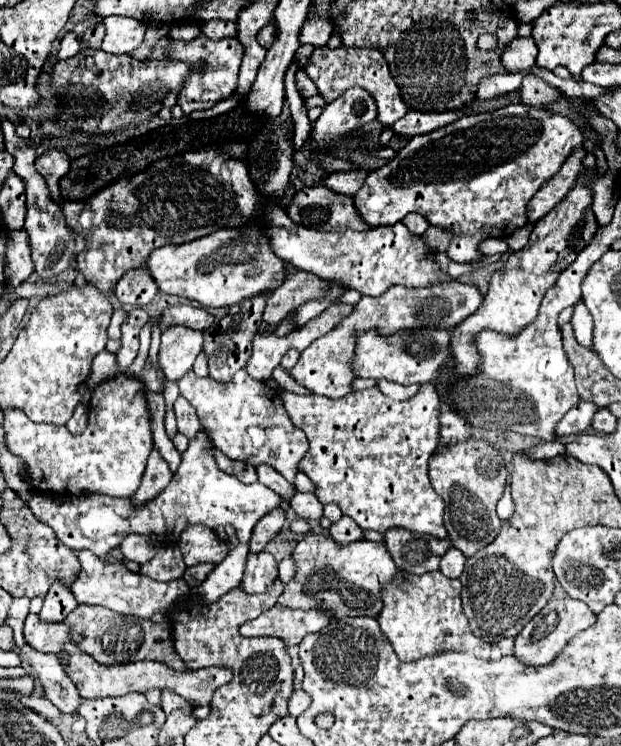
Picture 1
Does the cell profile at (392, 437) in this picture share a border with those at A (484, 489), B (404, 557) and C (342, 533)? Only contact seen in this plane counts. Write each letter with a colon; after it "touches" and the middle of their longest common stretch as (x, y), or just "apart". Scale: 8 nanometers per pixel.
A: touches (437, 492)
B: touches (415, 532)
C: touches (353, 520)

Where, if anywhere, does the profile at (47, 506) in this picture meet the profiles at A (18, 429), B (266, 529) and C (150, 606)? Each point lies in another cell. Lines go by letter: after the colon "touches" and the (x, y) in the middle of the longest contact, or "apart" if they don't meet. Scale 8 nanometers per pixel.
A: touches (84, 492)
B: touches (256, 523)
C: touches (92, 552)

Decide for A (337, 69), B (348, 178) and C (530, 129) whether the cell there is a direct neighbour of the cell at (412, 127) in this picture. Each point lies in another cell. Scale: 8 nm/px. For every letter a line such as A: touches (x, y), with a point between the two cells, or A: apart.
A: touches (399, 118)
B: apart
C: touches (437, 128)

